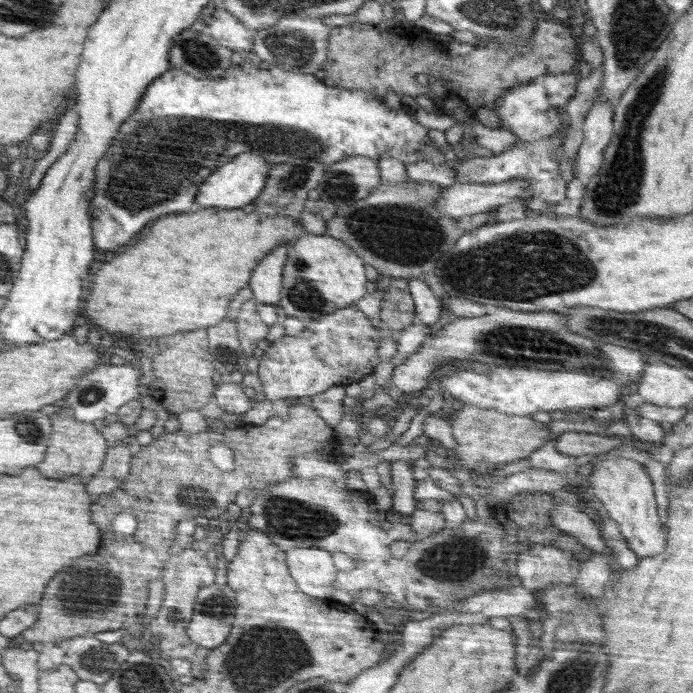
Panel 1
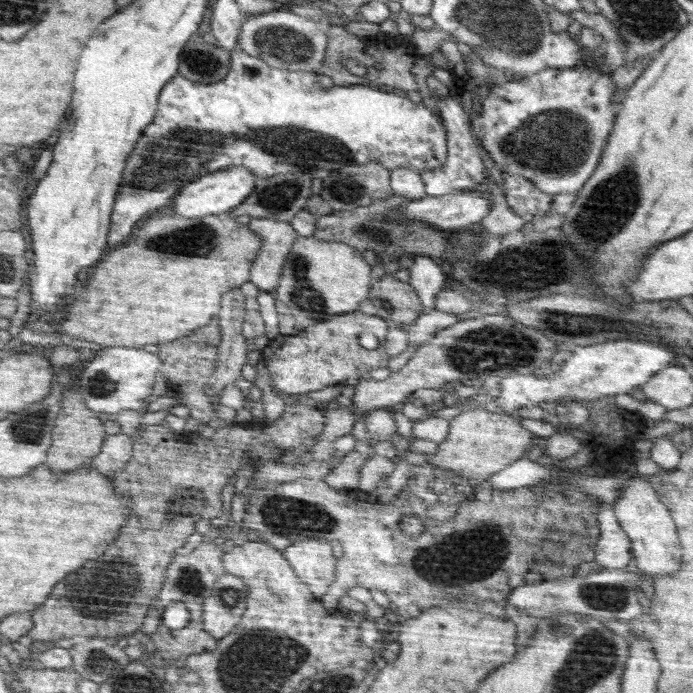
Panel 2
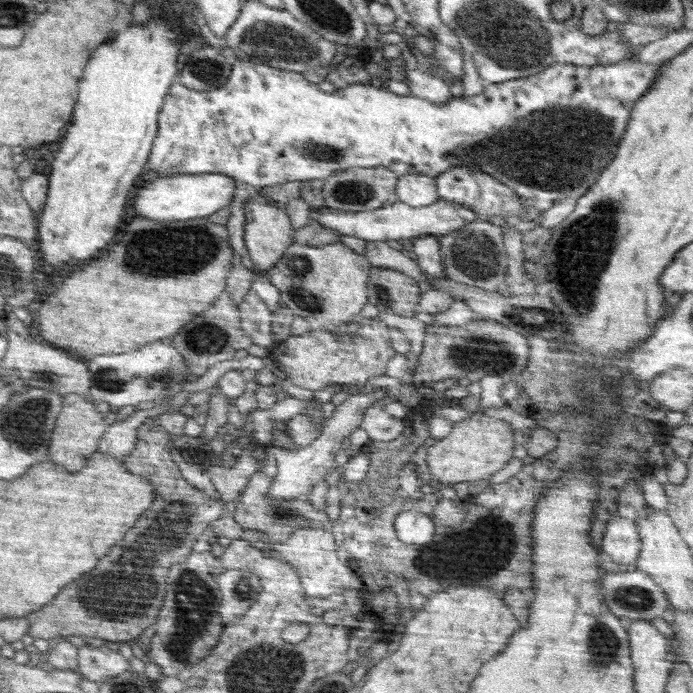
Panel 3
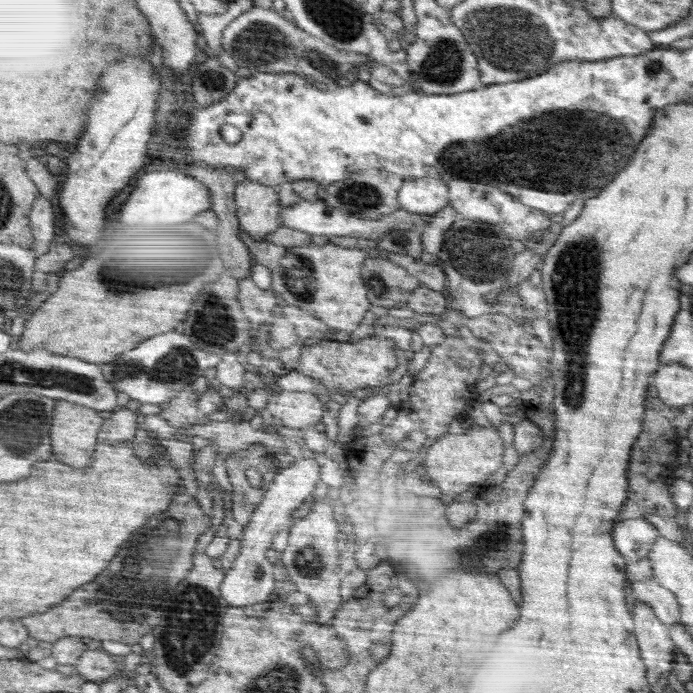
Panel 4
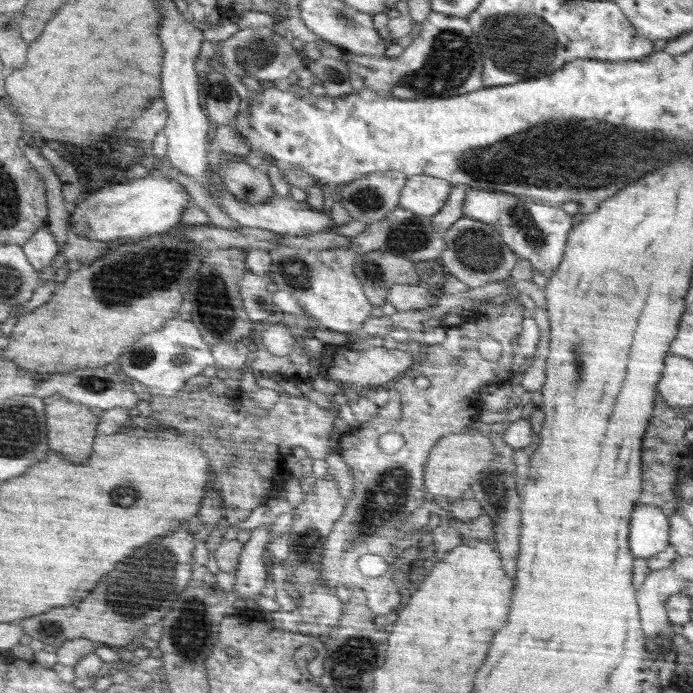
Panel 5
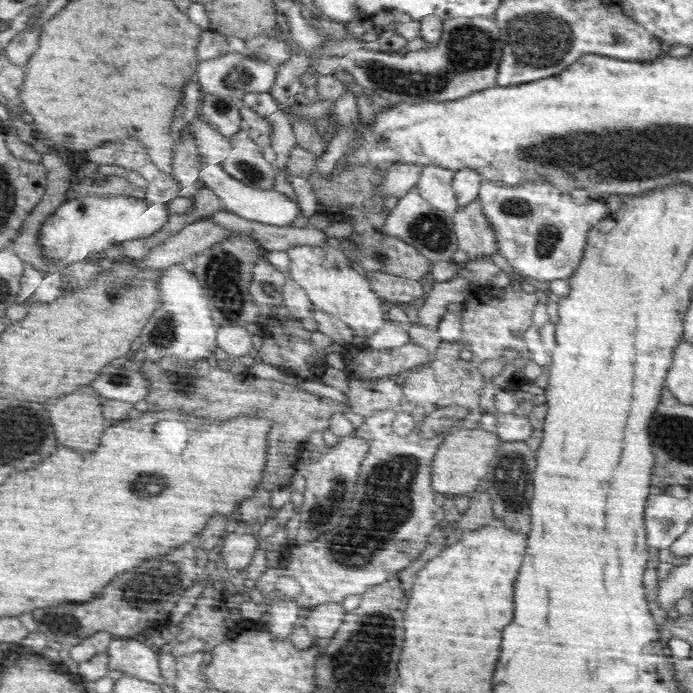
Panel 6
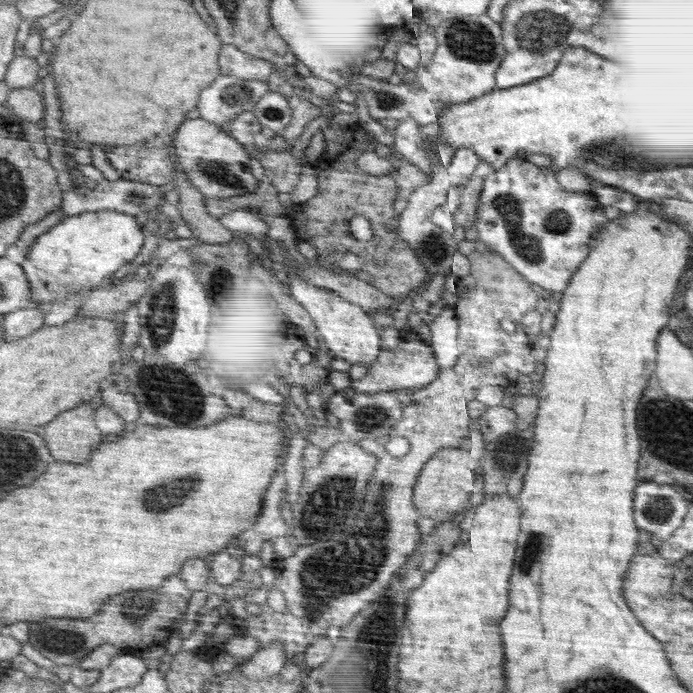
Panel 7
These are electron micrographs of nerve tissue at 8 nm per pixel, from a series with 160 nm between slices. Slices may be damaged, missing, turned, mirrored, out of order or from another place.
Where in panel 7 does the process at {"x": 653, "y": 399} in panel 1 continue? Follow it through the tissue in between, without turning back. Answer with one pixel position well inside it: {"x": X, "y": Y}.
{"x": 680, "y": 373}

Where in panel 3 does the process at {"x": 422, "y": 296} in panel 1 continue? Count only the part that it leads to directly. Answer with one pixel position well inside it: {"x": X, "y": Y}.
{"x": 427, "y": 250}

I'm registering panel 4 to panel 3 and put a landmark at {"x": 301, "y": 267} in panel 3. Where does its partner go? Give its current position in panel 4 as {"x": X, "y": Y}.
{"x": 301, "y": 267}

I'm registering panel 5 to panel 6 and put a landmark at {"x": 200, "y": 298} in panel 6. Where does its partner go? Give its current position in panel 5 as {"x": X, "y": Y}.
{"x": 192, "y": 303}

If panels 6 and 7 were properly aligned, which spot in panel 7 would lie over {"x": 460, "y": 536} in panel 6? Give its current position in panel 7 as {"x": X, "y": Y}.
{"x": 453, "y": 552}

